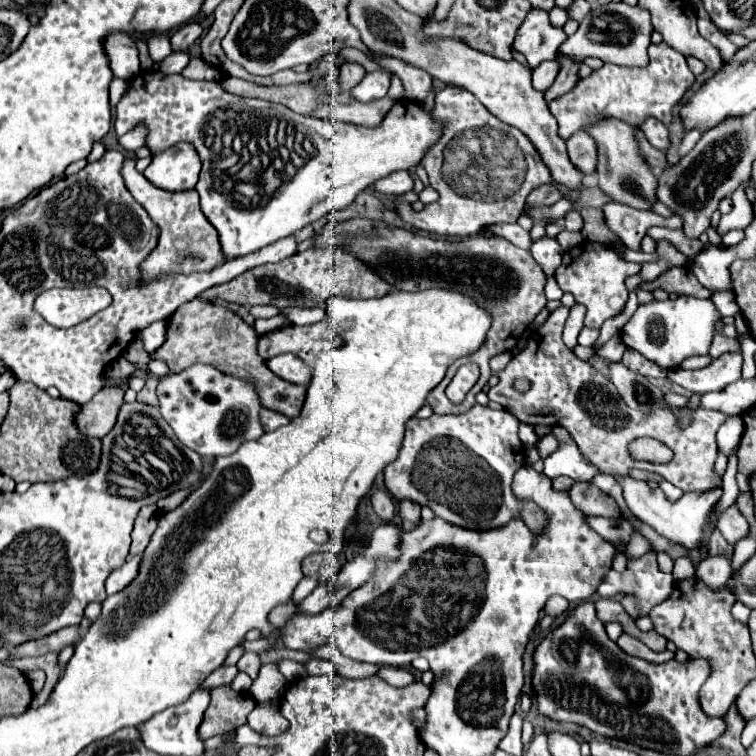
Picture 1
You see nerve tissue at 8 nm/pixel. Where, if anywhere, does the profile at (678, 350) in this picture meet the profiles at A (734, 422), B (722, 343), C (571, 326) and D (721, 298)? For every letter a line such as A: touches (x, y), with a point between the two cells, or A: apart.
A: apart
B: touches (714, 335)
C: apart
D: touches (716, 307)

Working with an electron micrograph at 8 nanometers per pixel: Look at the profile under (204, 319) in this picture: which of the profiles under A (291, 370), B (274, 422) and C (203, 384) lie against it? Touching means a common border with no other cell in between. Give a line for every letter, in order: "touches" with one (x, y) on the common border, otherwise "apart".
A: touches (281, 377)
B: touches (277, 411)
C: touches (226, 373)

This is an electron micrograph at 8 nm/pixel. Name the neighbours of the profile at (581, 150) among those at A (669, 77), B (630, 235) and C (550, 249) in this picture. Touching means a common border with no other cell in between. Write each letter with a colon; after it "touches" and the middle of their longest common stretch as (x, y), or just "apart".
A: touches (575, 133)
B: apart
C: apart

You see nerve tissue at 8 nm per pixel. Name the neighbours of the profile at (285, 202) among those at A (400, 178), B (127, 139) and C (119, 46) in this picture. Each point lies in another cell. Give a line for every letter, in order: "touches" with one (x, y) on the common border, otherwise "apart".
A: touches (387, 175)
B: touches (133, 129)
C: touches (135, 75)

